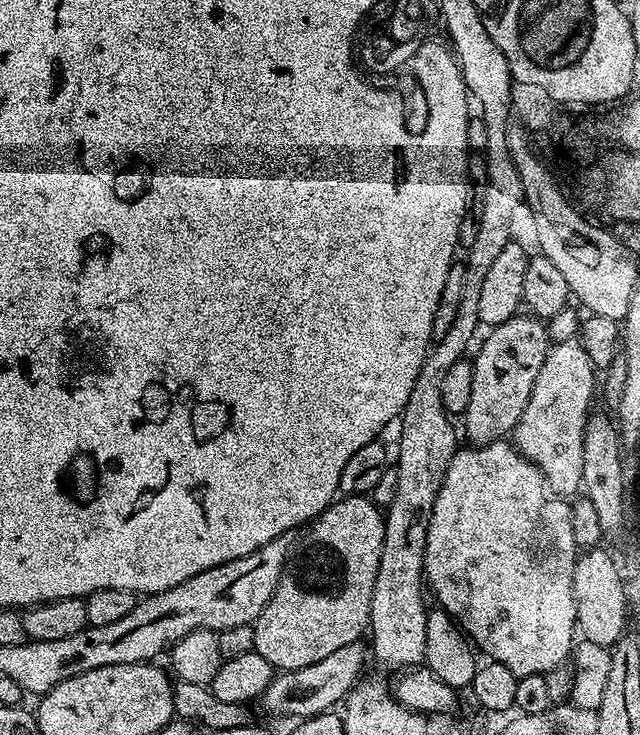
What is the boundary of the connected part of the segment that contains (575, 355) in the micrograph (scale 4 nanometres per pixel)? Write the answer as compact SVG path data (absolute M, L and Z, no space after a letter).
M579 339L552 344L548 349L546 362L542 362L542 370L538 370L538 378L534 381L534 390L530 390L530 402L526 402L526 410L522 410L522 418L518 418L516 429L510 434L511 443L515 444L517 450L544 475L544 481L548 483L549 488L561 498L575 497L581 491L583 434L590 413L593 411L592 399L596 400L597 396L598 369L592 365L590 354L586 354Z

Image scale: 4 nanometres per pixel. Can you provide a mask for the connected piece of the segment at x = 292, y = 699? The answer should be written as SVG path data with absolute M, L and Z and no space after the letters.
M360 640L350 642L350 646L341 646L339 650L334 650L334 654L322 658L322 662L314 662L314 666L302 666L298 670L281 671L273 675L270 686L266 686L266 690L258 697L258 704L272 716L295 718L317 716L335 709L365 675L364 663L367 660L370 660L369 645Z

